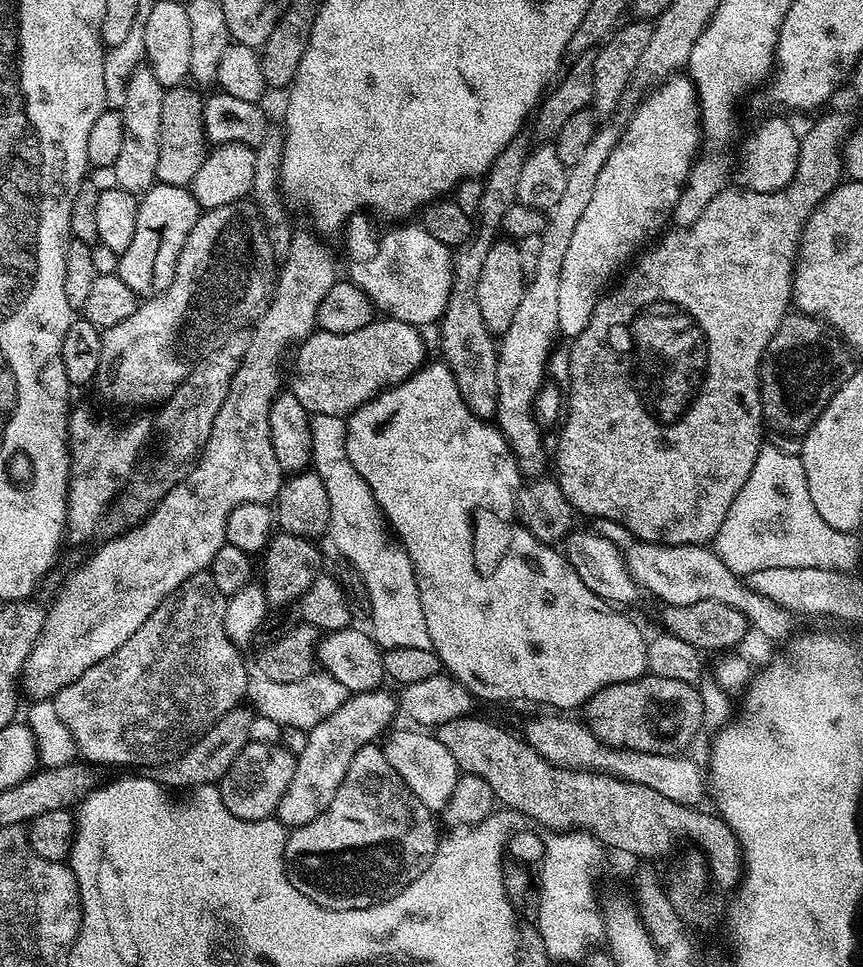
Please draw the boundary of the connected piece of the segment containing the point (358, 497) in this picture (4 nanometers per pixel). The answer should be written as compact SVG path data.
M312 416L311 467L325 483L329 494L328 532L336 528L336 539L331 543L335 550L340 551L356 567L356 572L368 591L368 600L372 603L370 632L375 643L377 640L381 644L379 647L384 650L412 647L417 650L431 649L426 618L422 614L420 590L416 586L416 573L412 571L412 563L403 547L390 539L368 483L360 477L358 470L354 470L350 454L346 454L347 429L345 417Z

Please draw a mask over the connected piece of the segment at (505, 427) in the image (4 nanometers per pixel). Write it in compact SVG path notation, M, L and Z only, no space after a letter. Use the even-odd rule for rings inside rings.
M599 127L578 162L569 167L565 193L546 212L546 225L540 235L542 247L537 269L531 273L514 320L501 337L502 344L499 343L496 361L499 390L495 417L497 427L504 436L512 436L512 440L516 440L516 420L512 420L512 408L528 408L528 412L531 412L535 409L535 400L540 389L545 385L548 350L559 333L558 289L563 259L567 247L570 246L571 235L574 234L574 229L594 194L598 173L606 164L617 139L615 130L613 132L610 128Z

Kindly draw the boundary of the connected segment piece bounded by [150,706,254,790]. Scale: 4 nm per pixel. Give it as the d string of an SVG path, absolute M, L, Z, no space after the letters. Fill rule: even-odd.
M238 706L234 710L230 710L184 755L179 756L177 760L171 760L168 764L157 764L155 768L151 769L152 779L168 790L173 790L172 788L195 790L202 787L203 784L219 785L226 770L230 770L234 758L238 758L238 754L250 742L251 736L248 735L252 732L252 718L254 719L254 712L251 707Z

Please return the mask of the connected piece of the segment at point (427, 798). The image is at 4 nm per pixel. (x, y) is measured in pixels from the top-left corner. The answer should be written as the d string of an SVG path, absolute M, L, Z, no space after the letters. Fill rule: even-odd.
M424 730L412 731L416 732L393 731L383 741L384 753L390 766L394 766L414 798L418 798L418 802L422 802L422 806L429 808L432 813L443 813L454 794L455 784L462 775L461 770L454 762L454 754L450 754L450 750L446 750L446 746L442 746L442 742L438 742L435 735Z

